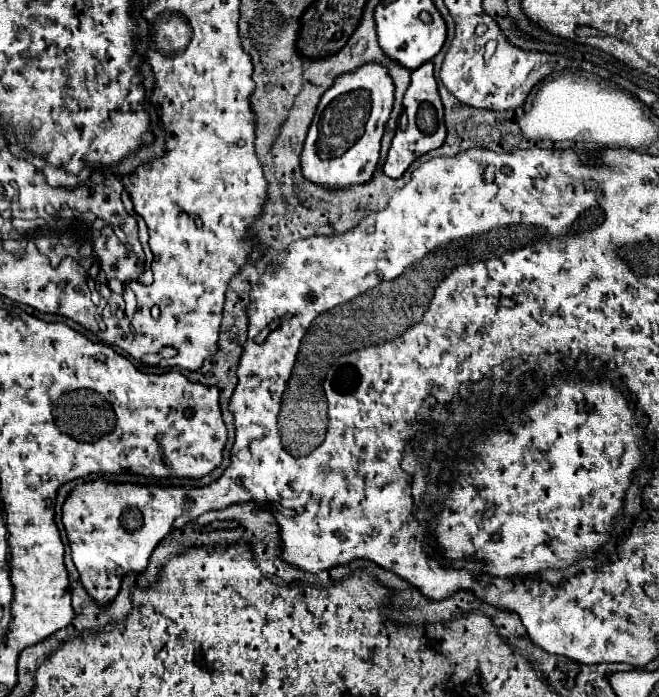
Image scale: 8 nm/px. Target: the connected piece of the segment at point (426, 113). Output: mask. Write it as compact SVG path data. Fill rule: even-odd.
M426 62L420 68L416 68L412 72L412 84L404 94L404 112L408 116L408 126L406 130L398 130L392 146L388 150L388 158L384 164L384 174L390 178L400 178L404 174L404 170L422 154L440 148L444 144L446 138L446 126L444 126L444 118L442 118L442 102L438 96L438 86L434 80L434 64Z

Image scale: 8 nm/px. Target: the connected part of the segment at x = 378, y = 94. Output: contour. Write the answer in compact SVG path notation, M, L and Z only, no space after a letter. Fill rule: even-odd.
M366 62L364 66L352 70L352 74L342 74L336 78L336 82L322 94L310 124L300 156L302 174L310 182L330 188L368 182L378 164L380 138L390 118L392 104L394 82L388 68L380 66L378 62Z

